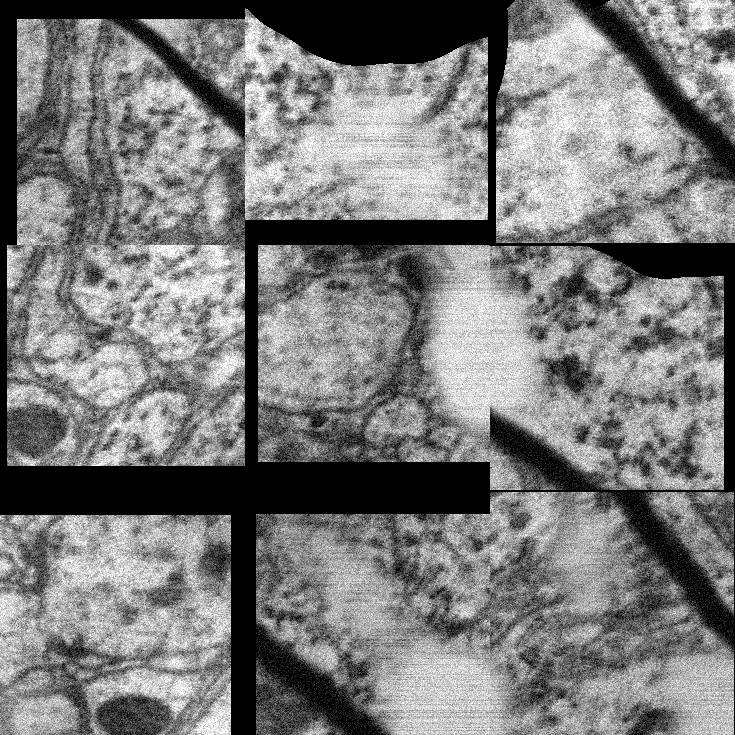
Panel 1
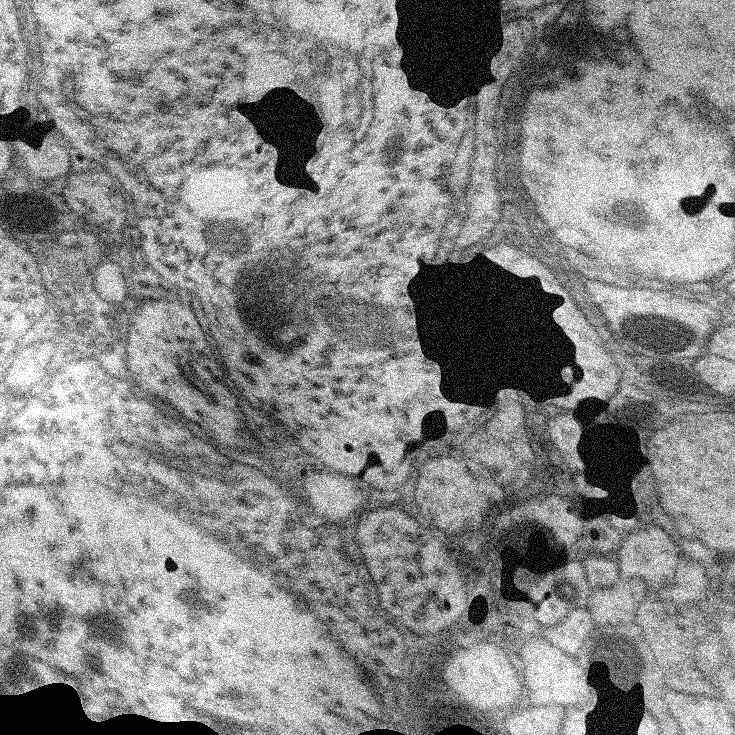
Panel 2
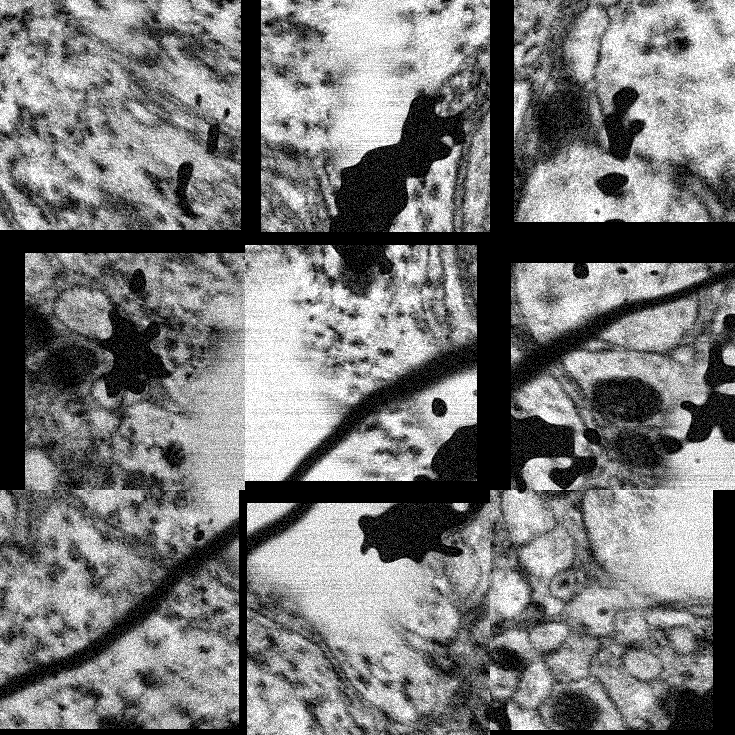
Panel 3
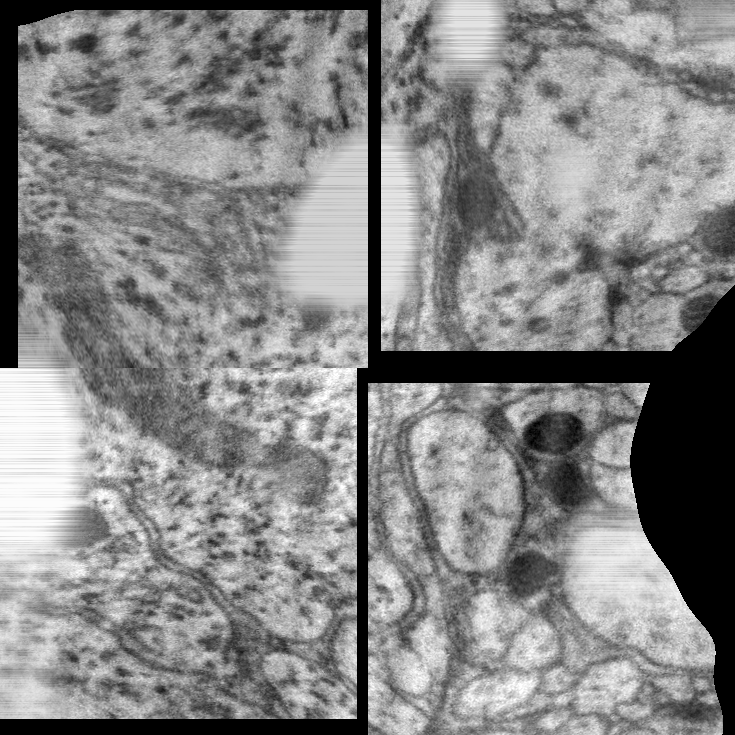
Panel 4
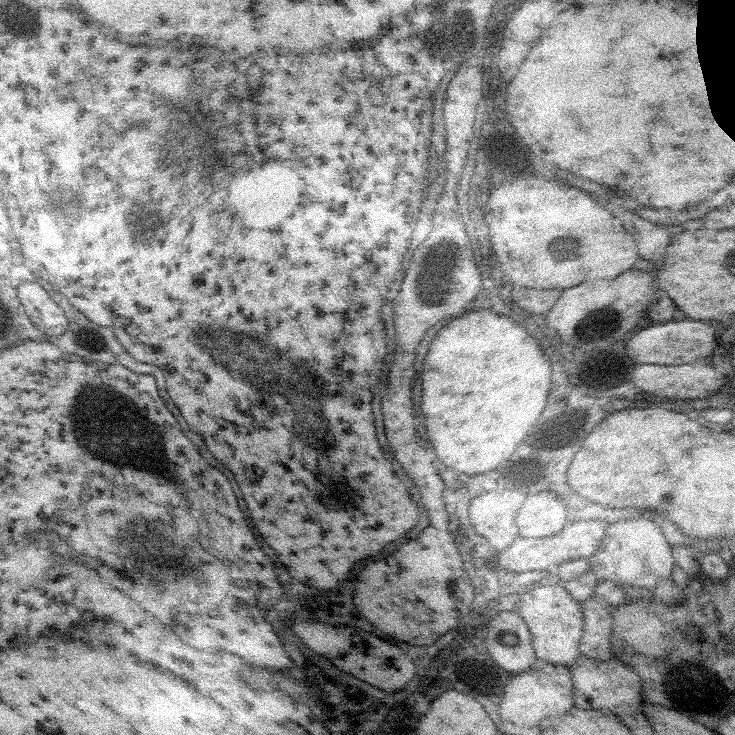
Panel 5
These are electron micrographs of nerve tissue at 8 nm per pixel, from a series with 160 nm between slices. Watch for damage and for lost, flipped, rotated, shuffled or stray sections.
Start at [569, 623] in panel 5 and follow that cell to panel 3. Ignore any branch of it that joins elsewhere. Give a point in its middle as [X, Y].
[535, 685]

